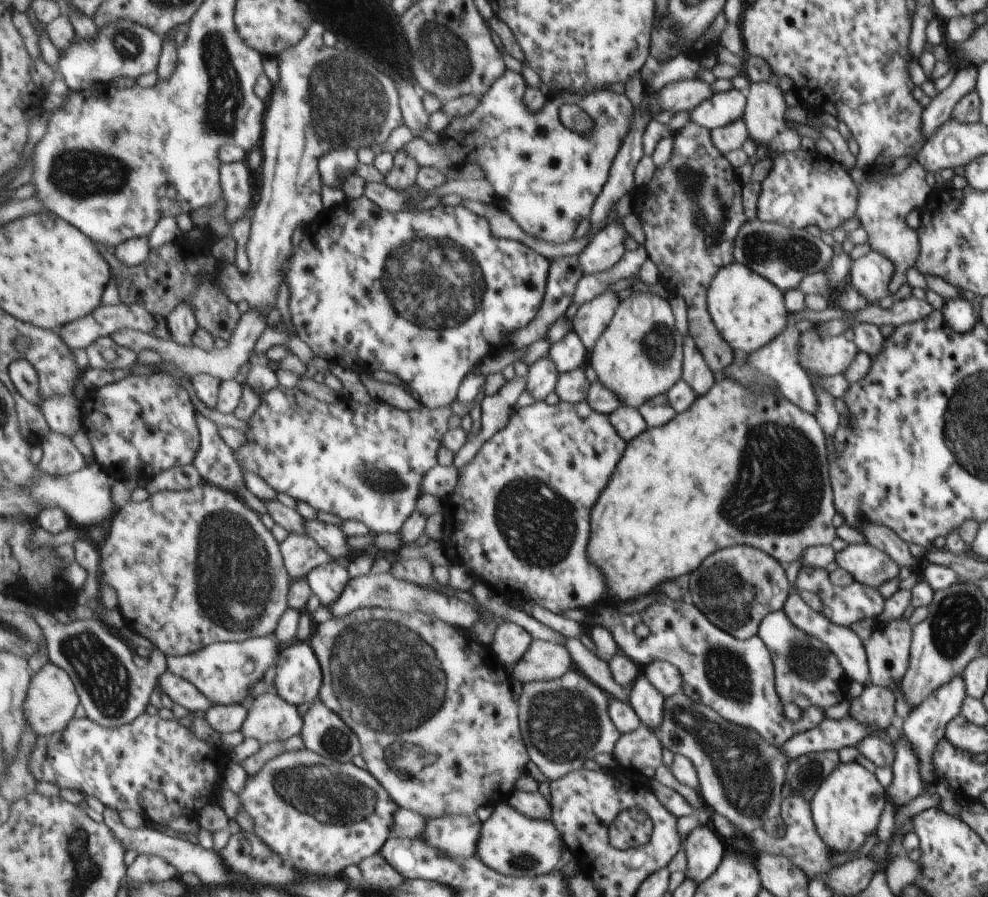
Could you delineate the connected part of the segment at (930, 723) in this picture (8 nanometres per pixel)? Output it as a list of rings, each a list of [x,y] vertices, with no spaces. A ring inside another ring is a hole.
[[[953,677],[947,684],[937,687],[936,691],[933,691],[919,706],[911,709],[903,719],[902,734],[919,758],[920,777],[925,787],[935,786],[937,776],[932,763],[933,753],[936,750],[936,744],[944,738],[948,722],[960,714],[960,706],[965,696],[963,678]]]

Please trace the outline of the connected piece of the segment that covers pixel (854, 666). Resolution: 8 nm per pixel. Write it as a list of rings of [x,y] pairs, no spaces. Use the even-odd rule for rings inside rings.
[[[793,591],[784,607],[781,609],[788,616],[788,619],[804,633],[816,637],[822,643],[828,645],[828,647],[835,653],[837,660],[844,667],[845,672],[848,673],[849,678],[855,682],[859,682],[862,686],[865,686],[865,681],[869,678],[868,664],[864,646],[862,640],[860,640],[848,626],[841,626],[832,623],[829,619],[826,619],[819,611],[809,608],[807,604],[801,600],[797,591]]]

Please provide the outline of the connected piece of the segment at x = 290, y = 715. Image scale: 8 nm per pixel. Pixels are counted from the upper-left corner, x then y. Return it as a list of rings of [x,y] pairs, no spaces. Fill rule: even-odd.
[[[273,689],[248,704],[248,719],[241,732],[244,737],[254,738],[264,745],[297,736],[303,727],[304,717],[299,710]]]

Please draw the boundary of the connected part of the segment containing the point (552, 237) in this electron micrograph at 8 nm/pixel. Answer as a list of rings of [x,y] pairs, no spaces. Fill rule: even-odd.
[[[507,70],[507,72],[491,87],[491,90],[483,95],[481,102],[479,102],[479,105],[475,108],[475,110],[473,110],[473,112],[471,112],[471,114],[454,118],[450,126],[445,130],[445,133],[448,135],[446,136],[446,141],[439,140],[438,146],[431,146],[427,140],[415,136],[413,140],[411,140],[411,142],[409,142],[409,144],[407,144],[402,150],[409,153],[410,157],[413,157],[418,162],[420,168],[435,167],[445,174],[449,168],[459,168],[459,166],[463,163],[480,162],[483,165],[485,172],[488,174],[487,180],[491,182],[495,190],[494,196],[496,202],[511,213],[511,216],[521,225],[521,228],[525,229],[525,232],[550,243],[568,243],[573,240],[573,236],[575,236],[575,232],[577,232],[577,228],[579,228],[581,220],[590,218],[595,201],[599,198],[601,191],[604,190],[604,186],[608,183],[613,163],[615,162],[617,155],[620,154],[621,147],[624,144],[625,138],[628,136],[628,132],[631,131],[632,116],[634,115],[636,108],[633,107],[633,101],[626,95],[625,92],[617,94],[617,92],[601,90],[587,96],[559,92],[557,95],[549,97],[547,104],[541,112],[534,113],[524,102],[524,96],[528,91],[528,87],[529,86],[527,85],[527,82],[525,82],[525,78],[523,78],[521,74],[516,74],[515,72],[511,72],[511,70]],[[566,102],[572,105],[579,105],[583,108],[583,110],[585,110],[585,112],[589,113],[589,116],[593,119],[595,124],[592,131],[589,131],[588,133],[580,133],[564,126],[560,117],[560,110]]]

